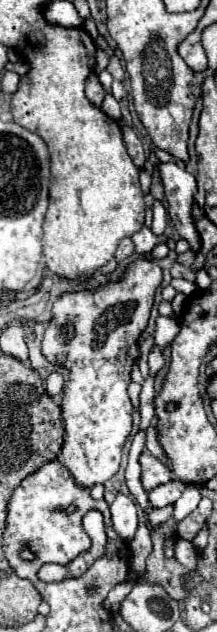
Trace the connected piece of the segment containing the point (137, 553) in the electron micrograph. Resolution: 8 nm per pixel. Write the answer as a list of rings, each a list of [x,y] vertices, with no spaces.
[[[139,524],[135,538],[129,542],[129,560],[131,560],[131,568],[139,574],[145,572],[145,558],[153,552],[153,542],[151,542],[151,534],[149,528],[145,524]]]

